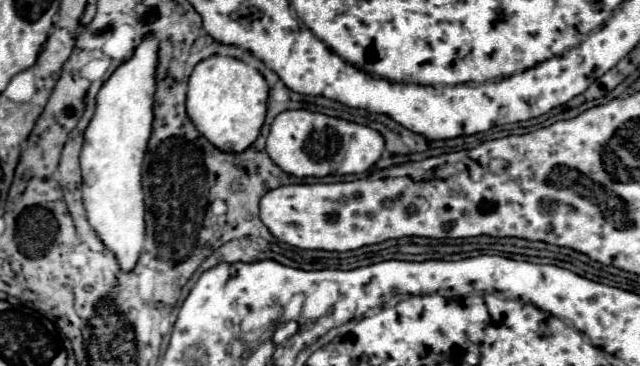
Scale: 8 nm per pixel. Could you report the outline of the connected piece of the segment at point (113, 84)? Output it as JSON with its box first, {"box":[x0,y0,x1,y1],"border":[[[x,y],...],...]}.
{"box":[80,35,158,273],"border":[[[148,35],[134,51],[132,59],[122,63],[112,77],[102,85],[96,97],[96,113],[84,133],[84,147],[80,153],[82,167],[82,201],[88,223],[100,241],[114,253],[124,273],[134,271],[144,245],[144,195],[140,167],[146,145],[152,133],[152,103],[154,103],[154,71],[158,41]]]}

